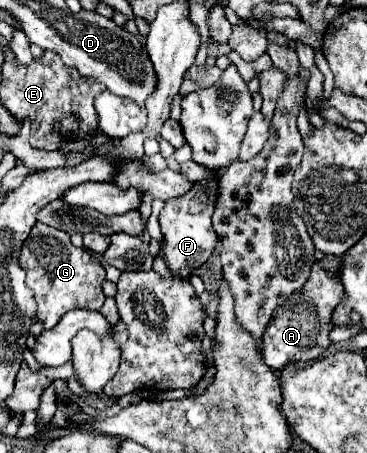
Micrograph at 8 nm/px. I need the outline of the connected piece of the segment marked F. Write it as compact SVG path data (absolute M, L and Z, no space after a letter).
M218 176L200 180L200 182L196 182L196 186L190 188L190 192L182 194L174 200L168 200L158 218L162 234L164 234L162 248L166 252L166 262L168 262L170 270L182 278L188 278L198 266L202 266L216 248L218 236L212 228L212 212L216 208L218 192L220 192Z

